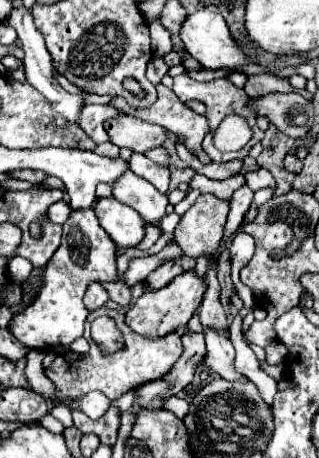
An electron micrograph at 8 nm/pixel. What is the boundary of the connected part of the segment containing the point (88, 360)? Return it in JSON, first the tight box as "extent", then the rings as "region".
{"extent":[45,310,181,406],"region":[[[117,310],[117,326],[119,326],[119,330],[125,330],[125,348],[121,352],[115,352],[111,356],[103,356],[101,350],[91,342],[91,350],[87,354],[65,352],[65,354],[57,356],[53,360],[53,364],[45,370],[45,376],[55,386],[55,400],[53,400],[55,406],[65,400],[77,400],[83,394],[93,392],[93,390],[103,392],[109,400],[117,400],[125,392],[133,390],[133,386],[163,378],[165,372],[181,356],[181,336],[177,332],[163,336],[161,340],[145,340],[143,336],[137,336],[125,324],[125,314],[121,310]]]}

